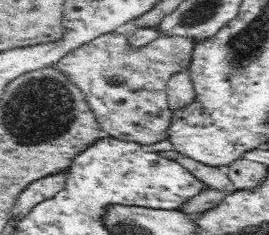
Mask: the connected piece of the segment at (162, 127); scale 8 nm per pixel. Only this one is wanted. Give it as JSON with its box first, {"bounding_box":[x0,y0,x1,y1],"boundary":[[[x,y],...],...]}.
{"bounding_box":[54,32,194,146],"boundary":[[[108,32],[66,52],[54,65],[68,75],[70,82],[83,90],[88,106],[100,124],[100,129],[110,137],[136,142],[142,146],[151,145],[166,139],[172,110],[167,103],[166,82],[172,74],[189,68],[194,40],[174,34],[162,35],[146,46],[132,46],[126,36]]]}

